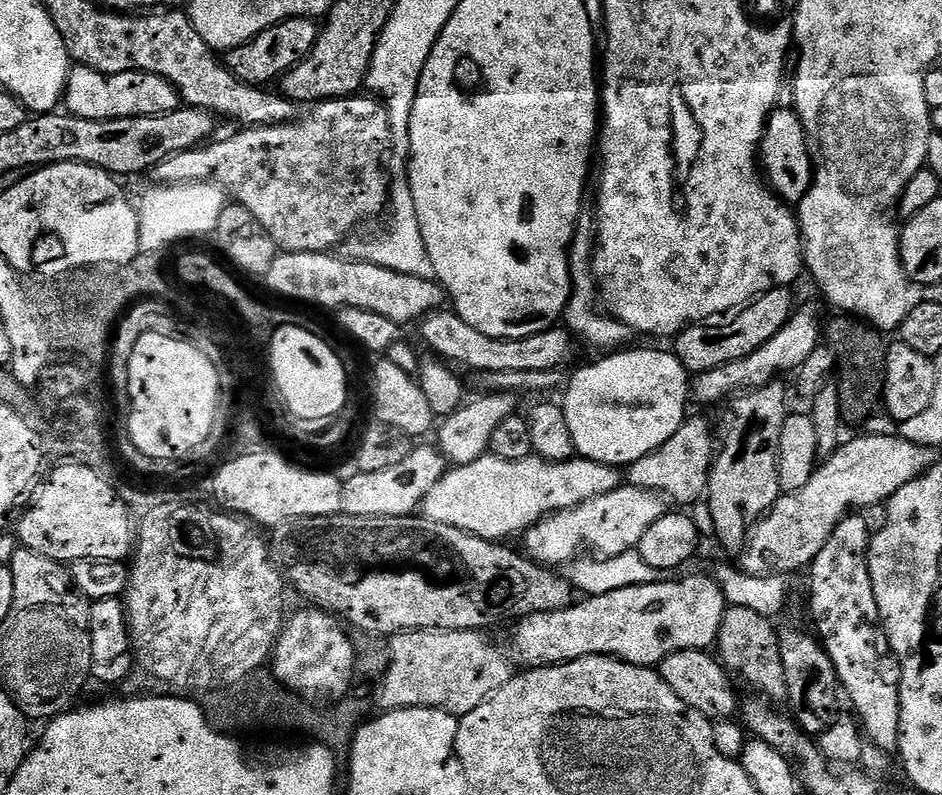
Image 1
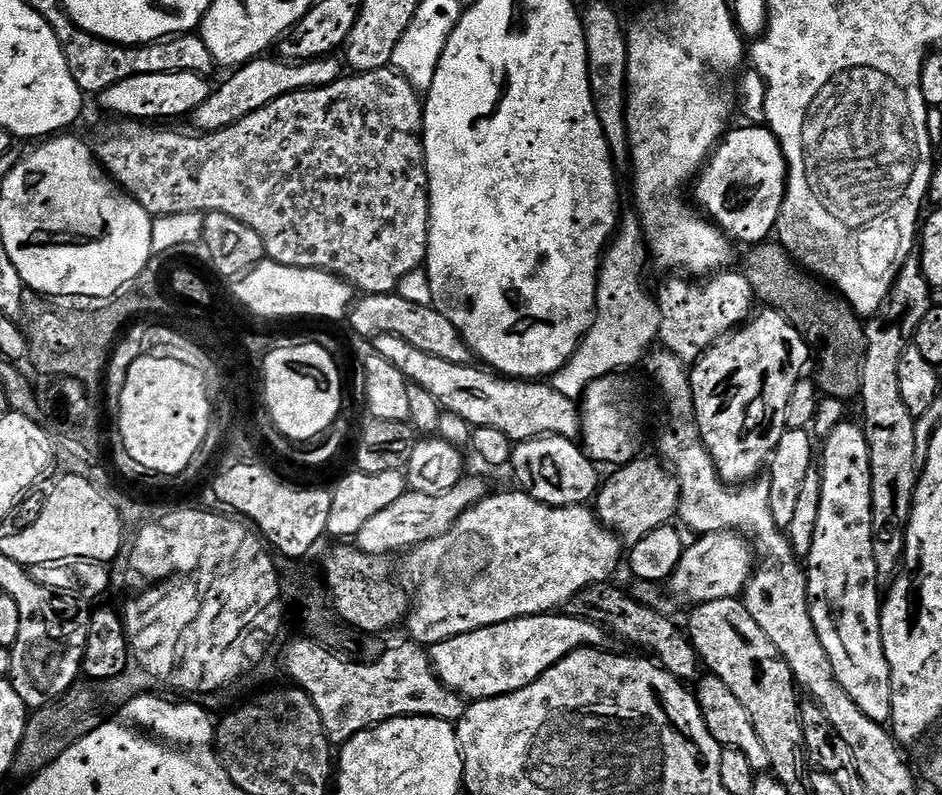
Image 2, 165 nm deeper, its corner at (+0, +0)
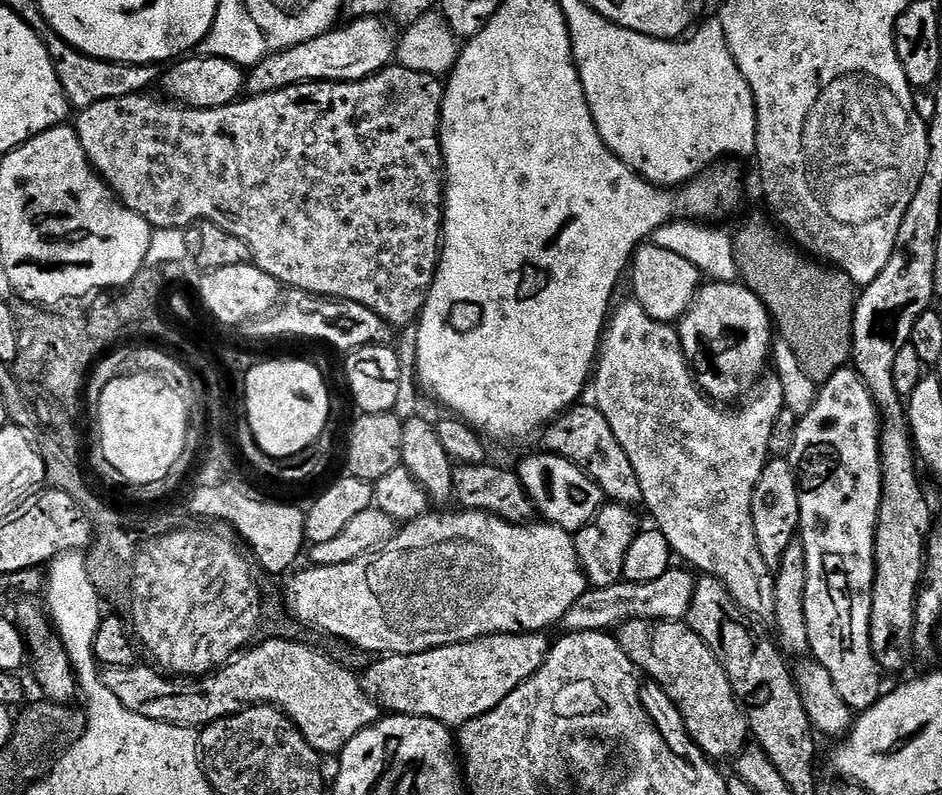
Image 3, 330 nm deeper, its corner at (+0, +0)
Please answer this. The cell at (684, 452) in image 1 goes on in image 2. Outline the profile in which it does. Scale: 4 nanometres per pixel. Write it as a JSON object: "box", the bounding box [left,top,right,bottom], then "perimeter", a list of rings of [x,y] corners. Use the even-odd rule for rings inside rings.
{"box":[594,458,680,545],"perimeter":[[[637,458],[617,467],[612,477],[601,483],[594,497],[594,511],[601,524],[615,530],[625,545],[636,544],[646,534],[665,527],[680,510],[680,483],[659,459]]]}

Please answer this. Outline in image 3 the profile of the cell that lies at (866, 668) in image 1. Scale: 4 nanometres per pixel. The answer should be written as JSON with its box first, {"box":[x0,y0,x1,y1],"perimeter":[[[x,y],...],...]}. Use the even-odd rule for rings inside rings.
{"box":[792,367,882,713],"perimeter":[[[855,367],[839,368],[831,378],[823,381],[816,393],[814,410],[799,417],[796,441],[792,452],[804,452],[798,463],[800,485],[800,531],[798,543],[806,554],[806,630],[808,646],[816,663],[826,666],[842,702],[857,713],[873,708],[882,695],[882,673],[870,646],[870,606],[876,559],[876,523],[882,498],[882,470],[880,469],[880,410],[876,407],[864,379]]]}

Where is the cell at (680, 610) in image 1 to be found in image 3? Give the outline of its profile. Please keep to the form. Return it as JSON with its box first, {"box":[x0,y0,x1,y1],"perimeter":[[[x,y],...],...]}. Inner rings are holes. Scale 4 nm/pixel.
{"box":[362,632,550,730],"perimeter":[[[515,632],[483,636],[477,640],[467,640],[461,644],[442,646],[425,652],[415,652],[409,656],[385,655],[377,659],[362,674],[362,683],[368,695],[381,709],[397,716],[421,716],[436,720],[449,730],[458,730],[466,722],[494,710],[522,682],[526,682],[541,668],[548,657],[550,640],[544,632]]]}

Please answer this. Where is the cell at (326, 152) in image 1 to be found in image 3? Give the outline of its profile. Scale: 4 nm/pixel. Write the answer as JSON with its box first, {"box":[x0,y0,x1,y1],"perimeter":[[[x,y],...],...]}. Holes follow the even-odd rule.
{"box":[74,66,446,326],"perimeter":[[[389,66],[365,80],[295,84],[270,94],[241,98],[235,104],[221,108],[185,108],[171,99],[159,99],[155,100],[152,94],[130,94],[122,98],[110,98],[106,102],[94,102],[94,106],[79,109],[77,116],[80,117],[74,121],[82,150],[86,150],[88,160],[127,208],[138,213],[153,229],[185,229],[196,220],[209,220],[214,222],[214,226],[222,226],[226,234],[242,238],[242,242],[250,246],[251,263],[266,270],[266,274],[270,274],[270,278],[274,278],[285,289],[313,292],[315,296],[370,306],[370,310],[374,310],[374,314],[382,317],[390,326],[417,323],[434,282],[444,230],[446,173],[444,155],[440,149],[440,115],[444,101],[441,77]]]}

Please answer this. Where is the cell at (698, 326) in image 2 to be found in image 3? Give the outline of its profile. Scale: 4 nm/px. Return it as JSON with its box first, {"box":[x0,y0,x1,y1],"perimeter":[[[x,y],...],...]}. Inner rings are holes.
{"box":[630,242,702,325],"perimeter":[[[645,242],[636,249],[630,261],[630,280],[631,276],[635,303],[643,306],[647,316],[663,324],[675,325],[682,319],[692,309],[692,303],[696,301],[696,295],[702,287],[702,273],[694,265],[686,262],[686,258],[678,258],[678,254],[673,254],[670,250],[662,250],[654,242]]]}

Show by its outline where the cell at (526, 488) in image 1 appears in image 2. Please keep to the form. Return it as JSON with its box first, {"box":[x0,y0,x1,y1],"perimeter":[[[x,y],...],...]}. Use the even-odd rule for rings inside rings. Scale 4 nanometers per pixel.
{"box":[354,478,486,558],"perimeter":[[[465,478],[454,486],[454,490],[446,490],[442,494],[418,494],[411,490],[405,491],[398,502],[393,502],[391,506],[386,506],[379,514],[374,514],[362,530],[354,537],[355,547],[366,553],[368,556],[377,558],[383,557],[386,552],[400,552],[411,550],[418,544],[424,544],[427,540],[438,538],[454,526],[454,522],[466,511],[466,509],[477,504],[484,499],[486,489],[480,480]]]}

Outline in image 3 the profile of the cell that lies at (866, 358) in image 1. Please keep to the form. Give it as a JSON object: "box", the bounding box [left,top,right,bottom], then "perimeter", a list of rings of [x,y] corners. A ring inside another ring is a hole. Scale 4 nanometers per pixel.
{"box":[732,212,858,382],"perimeter":[[[756,212],[732,236],[734,262],[739,279],[767,306],[775,331],[784,339],[787,351],[798,358],[798,366],[810,379],[823,382],[852,358],[852,323],[858,299],[858,286],[835,266],[825,266],[819,259],[805,254],[767,215]]]}

